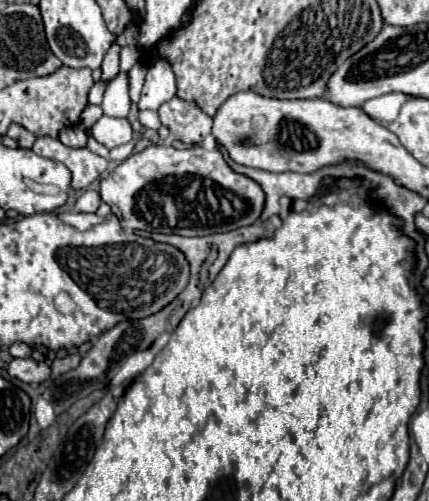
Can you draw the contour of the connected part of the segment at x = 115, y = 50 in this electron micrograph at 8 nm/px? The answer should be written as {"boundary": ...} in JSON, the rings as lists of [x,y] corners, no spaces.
{"boundary":[[[118,43],[112,45],[112,49],[106,53],[104,57],[104,63],[102,63],[102,81],[108,81],[108,79],[114,79],[118,75],[118,53],[120,53],[120,47]]]}

